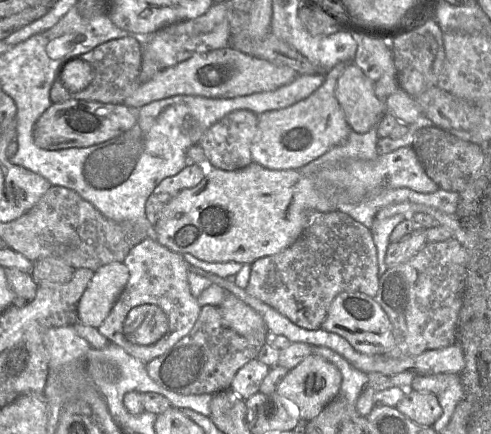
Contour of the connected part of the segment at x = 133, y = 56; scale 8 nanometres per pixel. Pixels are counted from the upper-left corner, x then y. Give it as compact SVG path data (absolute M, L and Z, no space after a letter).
M132 36L113 39L96 46L93 50L79 56L88 62L93 70L94 77L90 84L81 91L71 91L63 83L59 75L56 76L50 89L52 103L60 103L70 99L97 101L101 103L121 104L139 86L139 74L142 62L142 45Z

